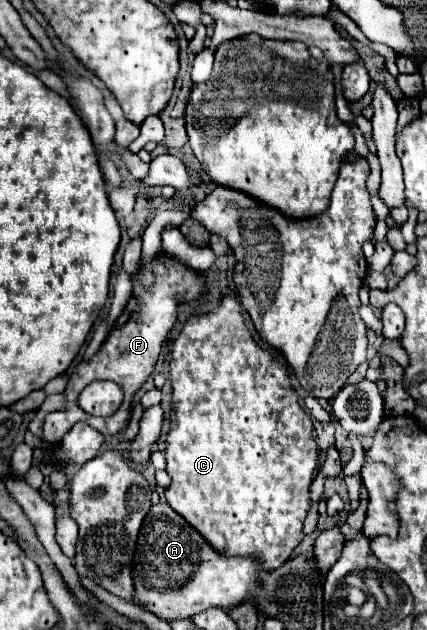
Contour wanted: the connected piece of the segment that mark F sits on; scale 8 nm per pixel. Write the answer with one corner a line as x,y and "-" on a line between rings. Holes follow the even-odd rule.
159,254
153,260
151,268
155,272
155,286
149,290
143,290
137,284
137,280
133,280
133,296
127,302
123,314
117,318
107,340
101,344
99,352
89,362
81,362
77,366
77,370
69,377
65,389
69,408
65,412
51,412
45,416
45,422
43,422
43,440
45,442
49,442
49,444
61,442
65,432
69,432
71,426
79,420
89,422
101,434
115,434
127,424
127,420
131,416
131,412
129,412
131,398
143,386
143,382
149,378
149,374
153,372
155,362
161,352
161,346
177,320
175,304
183,302
183,300
193,300
205,290
205,278
201,278
193,268
185,266
183,262
179,262
175,258
165,258
165,254
-
83,380
111,380
111,382
115,382
123,390
123,402
121,402
119,410
111,416
95,418
95,416
87,414
83,408
79,408
77,398
79,398
81,390
85,388
85,384
81,384

